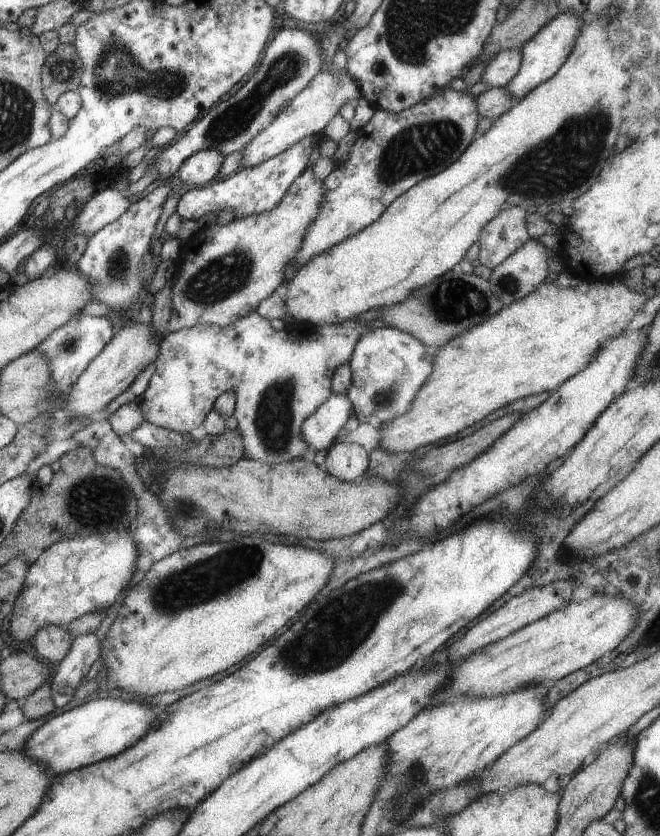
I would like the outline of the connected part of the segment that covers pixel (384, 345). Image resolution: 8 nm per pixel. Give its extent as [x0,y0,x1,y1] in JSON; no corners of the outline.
[346,327,434,429]

